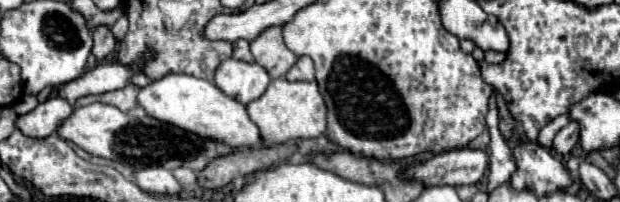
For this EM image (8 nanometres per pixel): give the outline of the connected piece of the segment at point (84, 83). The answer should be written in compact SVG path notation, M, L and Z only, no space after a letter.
M147 48L141 58L137 58L131 64L121 64L121 62L103 62L97 64L95 68L89 68L83 76L65 82L57 94L59 98L63 98L65 102L75 104L77 98L81 96L91 96L91 94L105 94L105 92L113 92L113 90L121 90L123 86L127 86L131 82L131 78L135 74L143 74L147 62L151 62L155 58L155 50Z

